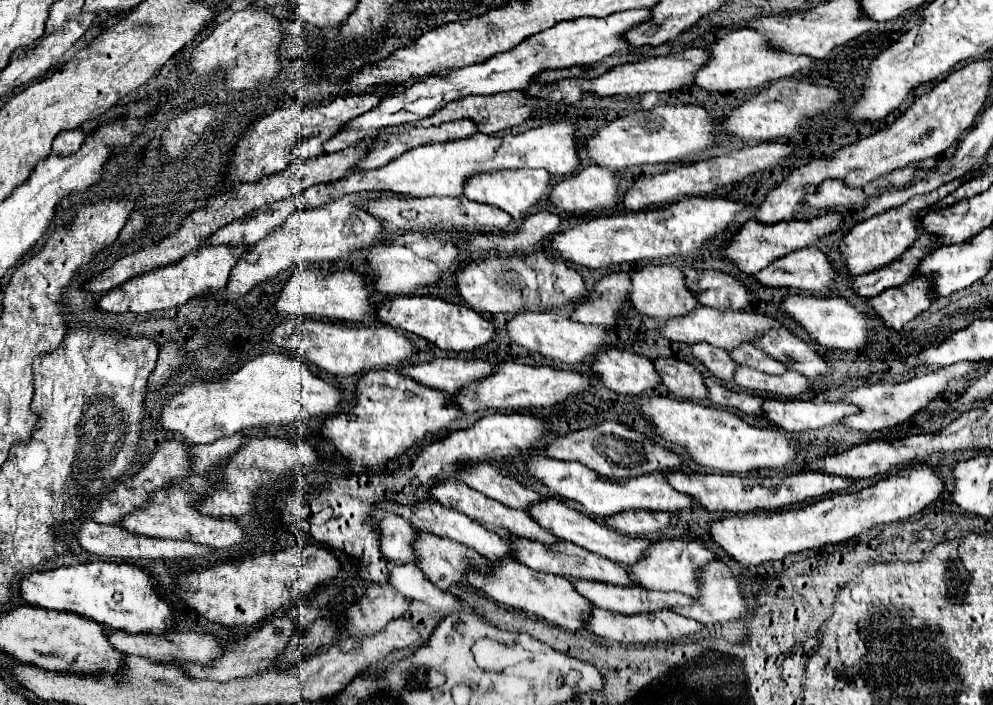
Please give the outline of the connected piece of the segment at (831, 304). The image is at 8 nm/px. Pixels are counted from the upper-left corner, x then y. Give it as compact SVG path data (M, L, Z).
M788 294L780 302L782 314L790 320L800 324L804 332L810 336L812 342L824 348L838 348L838 350L860 350L866 346L870 334L870 318L860 314L850 302L842 298L816 298L812 294Z

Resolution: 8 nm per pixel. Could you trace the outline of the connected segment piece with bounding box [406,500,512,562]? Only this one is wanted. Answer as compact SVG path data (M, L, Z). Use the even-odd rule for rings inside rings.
M420 500L420 504L416 504L416 508L408 508L408 514L406 514L406 520L418 528L418 530L426 530L426 532L432 532L436 536L446 536L450 540L456 540L468 548L474 548L480 556L488 558L490 562L496 562L496 560L502 560L502 558L512 558L510 556L510 542L500 538L496 532L490 532L486 530L482 524L470 520L468 516L464 516L462 512L456 512L452 508L446 508L442 506L440 502L436 500Z

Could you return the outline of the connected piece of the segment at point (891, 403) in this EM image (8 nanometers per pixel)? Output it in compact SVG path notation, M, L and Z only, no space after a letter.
M960 362L960 364L952 364L948 368L940 368L940 370L932 372L932 374L916 376L916 378L912 378L908 382L900 382L900 384L874 384L874 386L856 388L850 394L846 394L842 398L842 402L856 406L858 412L852 414L852 416L844 416L844 420L840 420L840 422L842 422L842 426L846 430L862 432L862 434L896 428L898 424L904 424L908 418L912 418L916 412L920 412L924 406L928 406L928 402L934 400L938 396L938 392L942 392L946 388L948 382L960 380L966 374L970 374L974 370L974 366L976 364Z

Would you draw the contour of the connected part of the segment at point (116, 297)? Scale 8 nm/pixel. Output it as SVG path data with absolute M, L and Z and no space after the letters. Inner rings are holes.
M216 246L216 248L200 248L196 252L190 252L186 258L182 258L176 264L144 272L140 276L134 276L120 284L118 288L108 290L102 294L102 298L96 302L96 306L102 312L112 312L112 314L124 314L124 312L154 312L154 310L166 310L166 308L176 308L186 304L188 300L208 292L208 290L222 290L228 284L230 272L236 266L240 254L244 252L244 246Z

